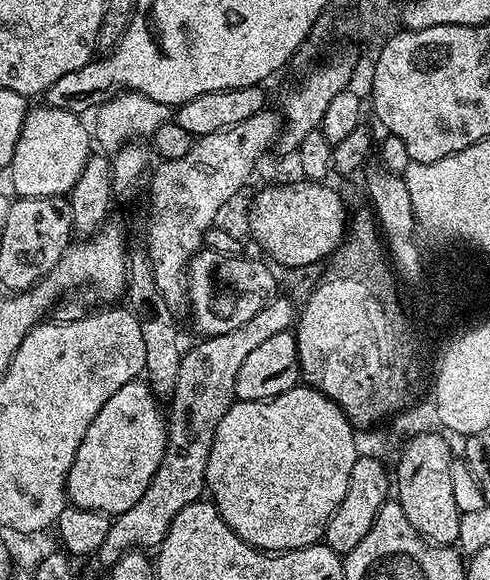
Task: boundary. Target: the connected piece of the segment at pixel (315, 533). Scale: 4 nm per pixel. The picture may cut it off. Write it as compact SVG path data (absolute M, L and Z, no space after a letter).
M296 385L272 399L235 401L217 425L206 477L206 490L221 517L257 551L278 553L320 542L332 513L349 489L349 473L361 451L355 448L357 431L330 397L308 385Z

